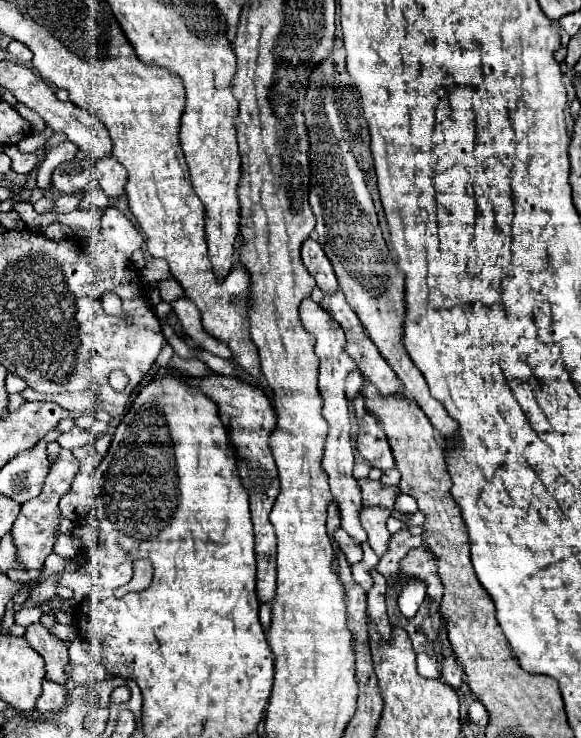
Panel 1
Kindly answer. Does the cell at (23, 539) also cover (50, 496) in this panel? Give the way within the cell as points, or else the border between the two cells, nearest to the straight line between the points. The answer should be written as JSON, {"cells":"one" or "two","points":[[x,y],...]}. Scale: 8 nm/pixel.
{"cells":"one","points":[[47,534]]}

